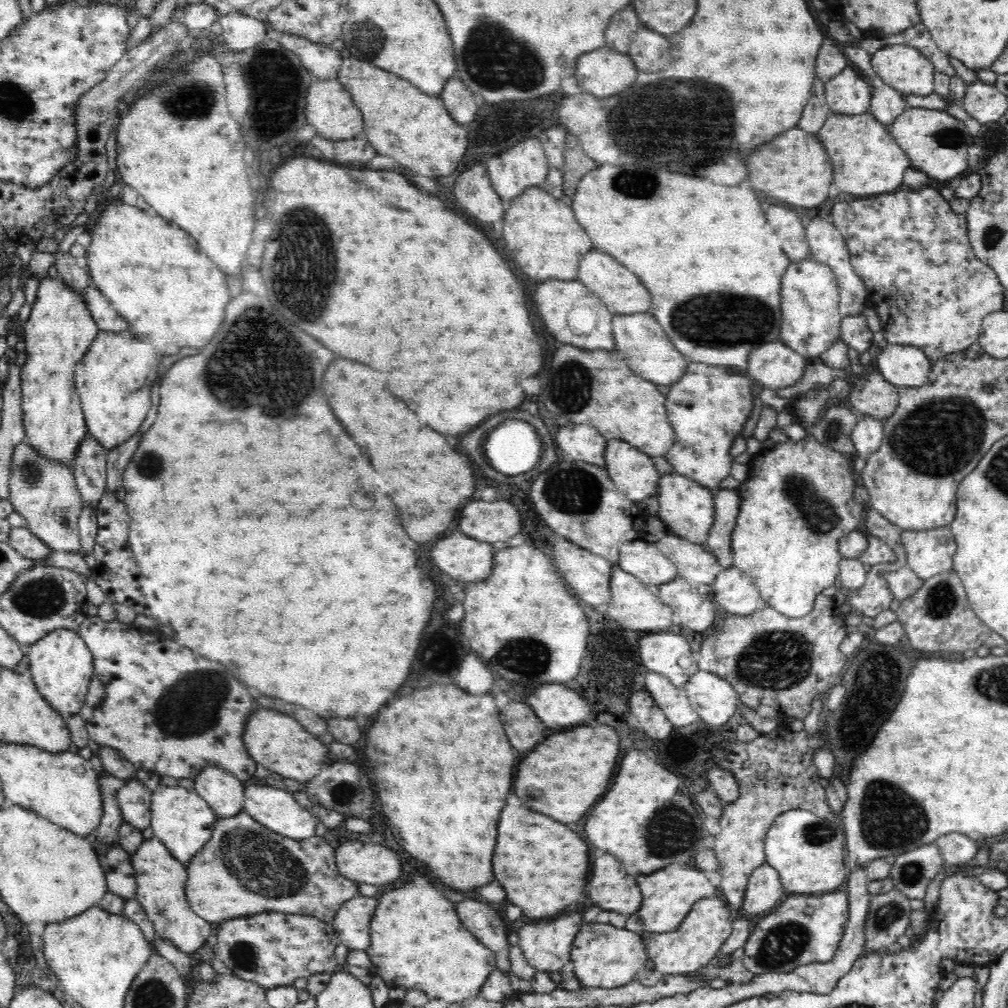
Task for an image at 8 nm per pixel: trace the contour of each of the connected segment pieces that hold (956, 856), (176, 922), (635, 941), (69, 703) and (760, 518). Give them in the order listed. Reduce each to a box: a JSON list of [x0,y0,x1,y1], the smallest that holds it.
[[935,832,979,867],[131,837,212,956],[569,923,648,988],[25,627,93,720],[731,432,867,617]]

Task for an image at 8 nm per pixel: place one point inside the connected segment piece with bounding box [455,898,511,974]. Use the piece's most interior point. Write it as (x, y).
(483, 920)

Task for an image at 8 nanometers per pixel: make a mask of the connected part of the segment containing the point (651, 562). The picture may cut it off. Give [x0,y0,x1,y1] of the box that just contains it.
[615,538,679,587]

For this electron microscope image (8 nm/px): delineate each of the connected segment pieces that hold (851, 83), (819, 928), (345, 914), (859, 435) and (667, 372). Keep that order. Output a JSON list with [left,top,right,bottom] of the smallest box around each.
[[825,65,872,116],[742,889,848,974],[331,895,375,954],[851,415,883,459],[611,312,689,386]]

